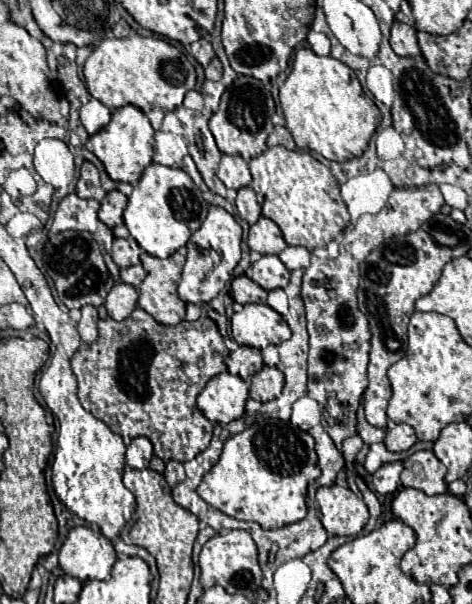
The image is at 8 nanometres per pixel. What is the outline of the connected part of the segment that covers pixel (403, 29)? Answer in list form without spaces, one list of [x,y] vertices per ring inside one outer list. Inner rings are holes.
[[[395,22],[393,28],[391,28],[391,48],[397,56],[421,56],[421,50],[419,50],[419,44],[417,44],[417,36],[415,36],[415,30],[409,26],[409,24],[401,24],[401,22]]]

